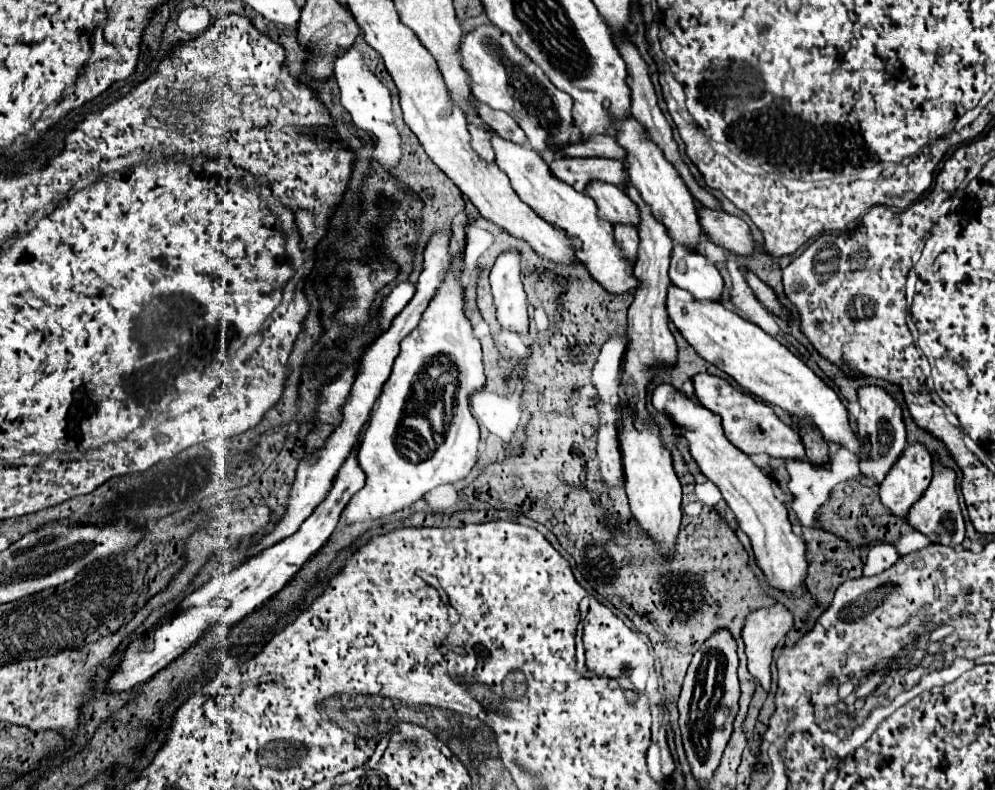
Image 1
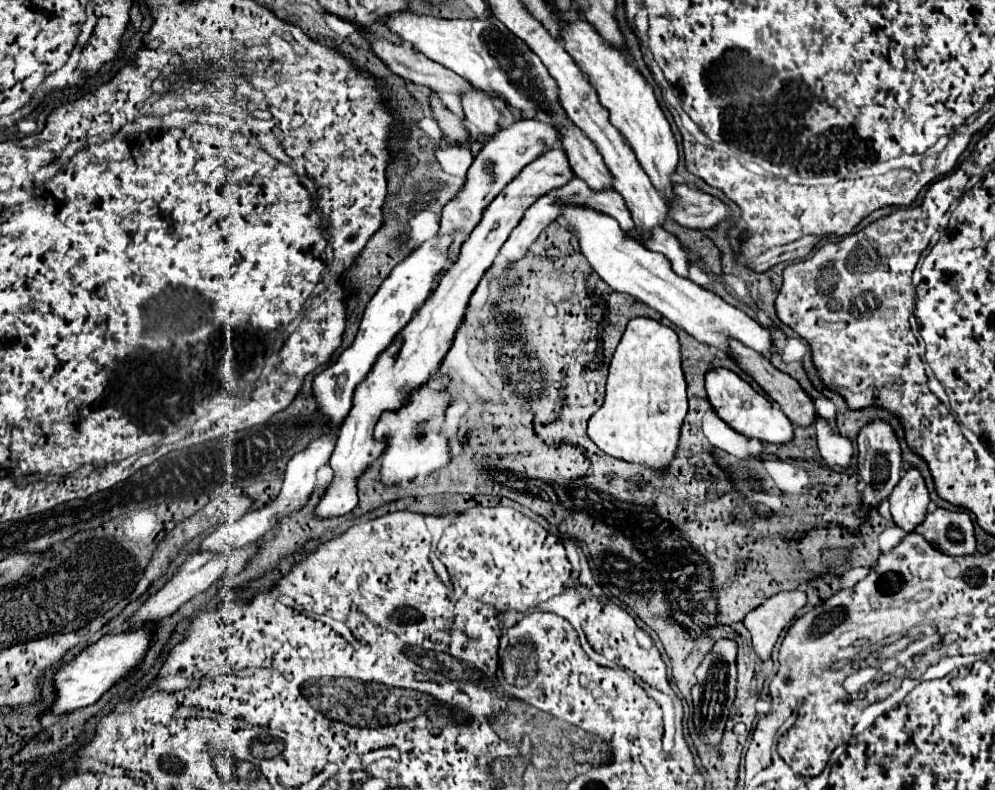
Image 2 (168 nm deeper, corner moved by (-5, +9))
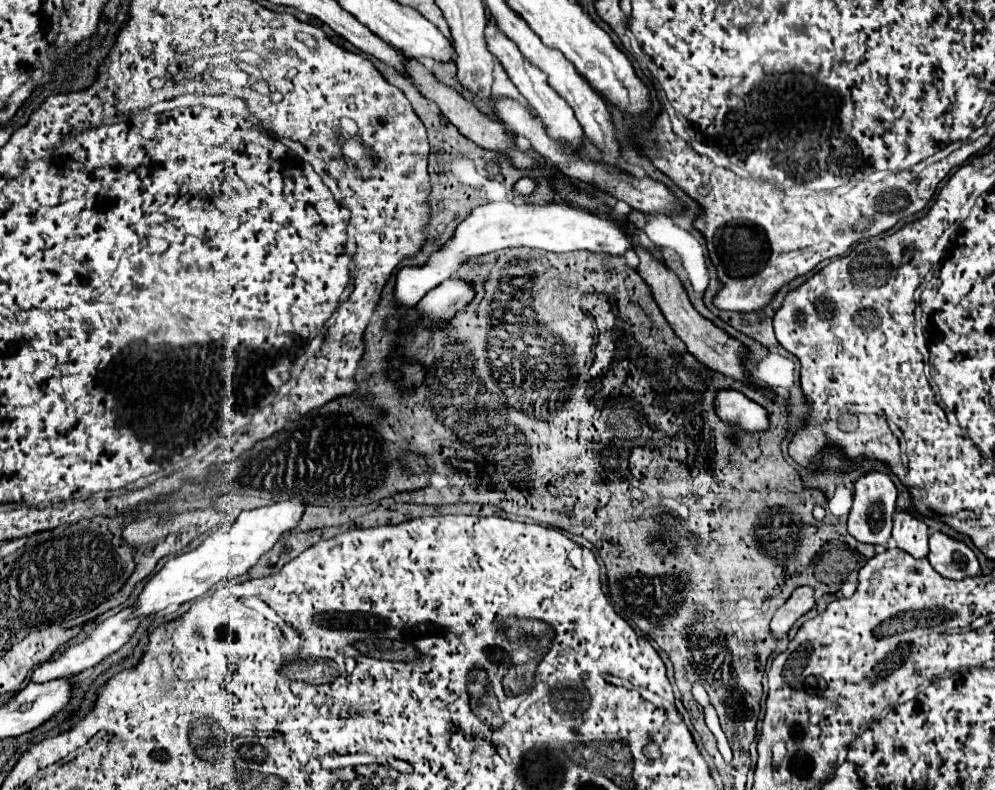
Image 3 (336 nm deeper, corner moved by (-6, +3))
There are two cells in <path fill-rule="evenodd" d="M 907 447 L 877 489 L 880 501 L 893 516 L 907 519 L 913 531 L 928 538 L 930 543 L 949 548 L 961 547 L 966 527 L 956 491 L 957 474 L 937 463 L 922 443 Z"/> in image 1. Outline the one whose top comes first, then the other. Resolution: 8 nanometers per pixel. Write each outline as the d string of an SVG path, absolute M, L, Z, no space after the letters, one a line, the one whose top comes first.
M922 443L907 445L896 464L892 466L888 475L884 477L877 493L883 506L888 508L889 513L901 519L907 519L912 506L924 495L925 488L928 488L933 475L933 463L935 459L930 456Z
M934 461L933 475L930 485L925 488L924 495L912 506L908 514L908 525L925 536L933 544L942 544L949 548L961 547L965 541L965 519L962 517L962 509L959 504L959 495L956 491L957 474L952 469L942 466Z

